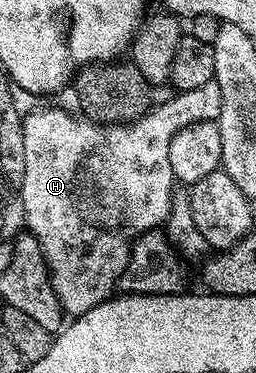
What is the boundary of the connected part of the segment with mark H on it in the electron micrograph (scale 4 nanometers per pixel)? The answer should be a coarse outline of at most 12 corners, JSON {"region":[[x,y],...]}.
{"region":[[214,81],[133,123],[24,116],[19,198],[66,316],[173,207],[171,139]]}

